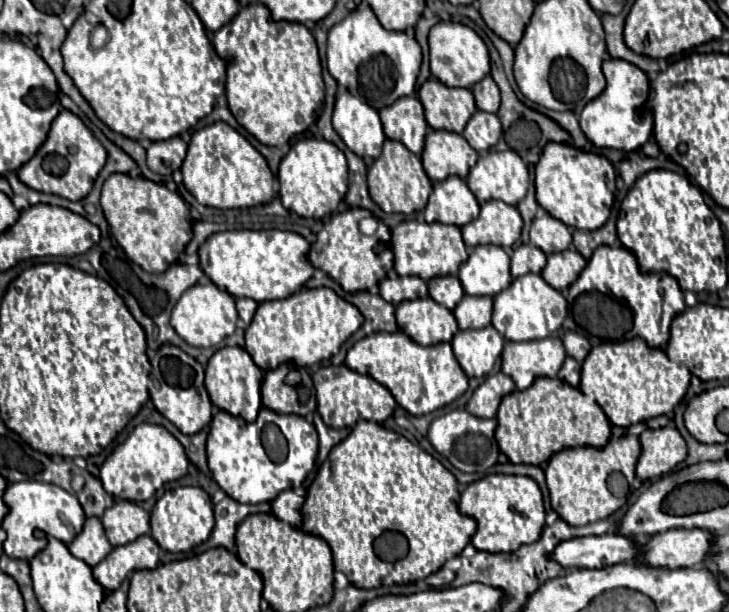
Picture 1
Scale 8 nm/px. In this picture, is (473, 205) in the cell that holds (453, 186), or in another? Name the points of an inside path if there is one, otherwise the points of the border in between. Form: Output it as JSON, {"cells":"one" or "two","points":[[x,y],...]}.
{"cells":"one","points":[[464,196]]}

